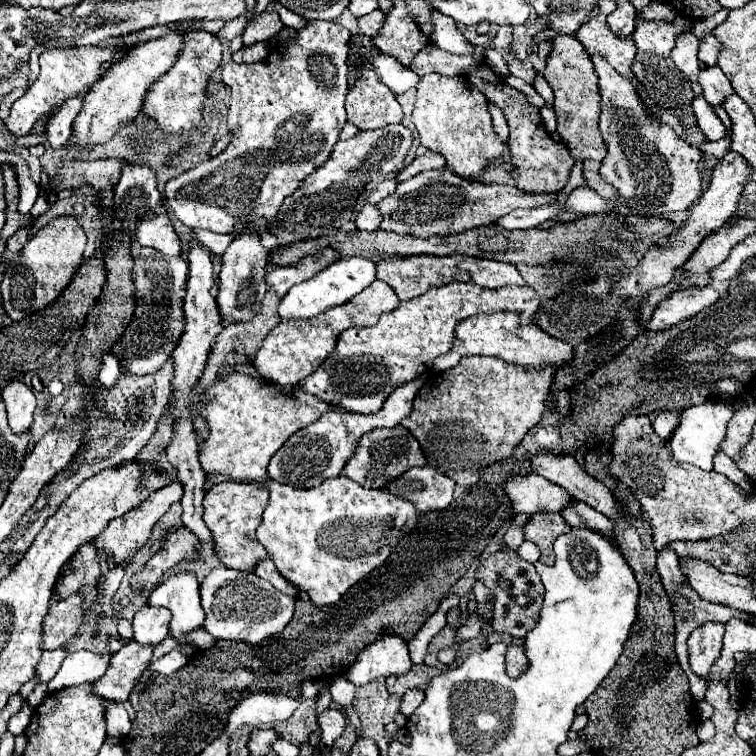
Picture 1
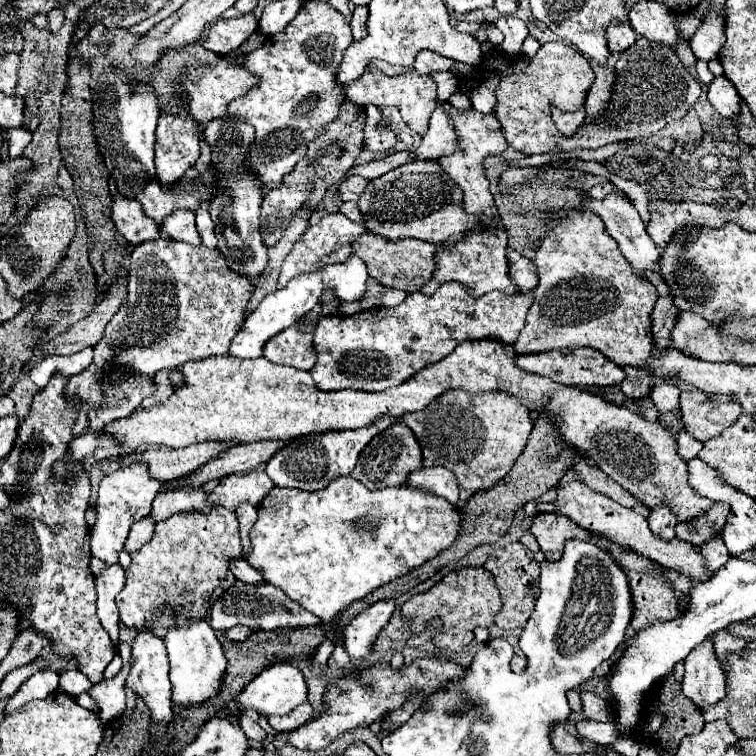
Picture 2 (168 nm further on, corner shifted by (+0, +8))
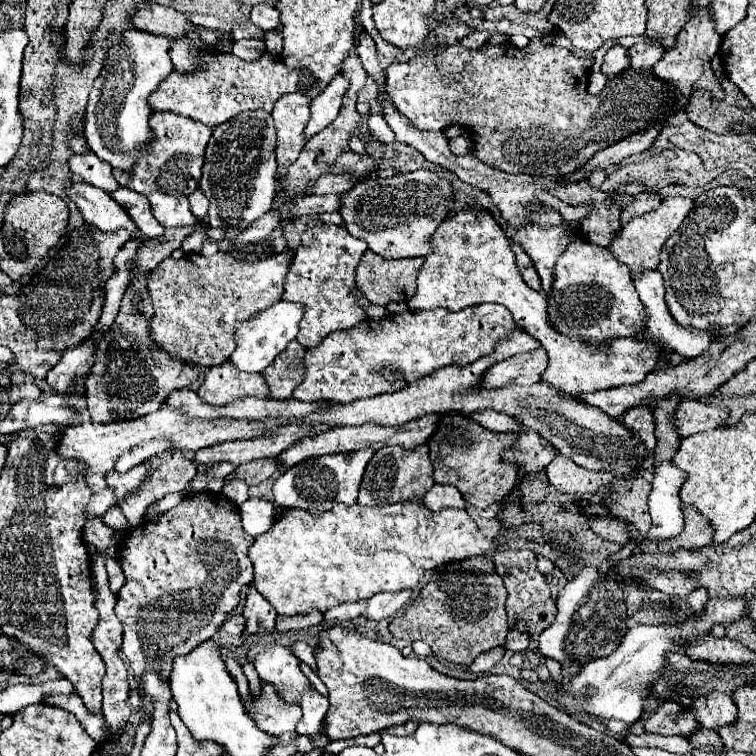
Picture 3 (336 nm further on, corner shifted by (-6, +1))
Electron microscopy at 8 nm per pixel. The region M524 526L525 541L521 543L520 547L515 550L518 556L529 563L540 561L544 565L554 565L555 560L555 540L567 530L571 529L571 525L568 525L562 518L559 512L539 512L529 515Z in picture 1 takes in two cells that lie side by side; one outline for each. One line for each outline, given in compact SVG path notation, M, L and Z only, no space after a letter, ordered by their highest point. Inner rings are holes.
M539 512L529 515L524 526L525 540L534 543L540 549L540 562L544 565L554 565L555 540L571 529L559 512Z
M525 540L523 543L520 544L521 546L515 550L518 556L529 563L537 562L540 560L541 554L540 549L534 545L534 543L530 542L529 540Z

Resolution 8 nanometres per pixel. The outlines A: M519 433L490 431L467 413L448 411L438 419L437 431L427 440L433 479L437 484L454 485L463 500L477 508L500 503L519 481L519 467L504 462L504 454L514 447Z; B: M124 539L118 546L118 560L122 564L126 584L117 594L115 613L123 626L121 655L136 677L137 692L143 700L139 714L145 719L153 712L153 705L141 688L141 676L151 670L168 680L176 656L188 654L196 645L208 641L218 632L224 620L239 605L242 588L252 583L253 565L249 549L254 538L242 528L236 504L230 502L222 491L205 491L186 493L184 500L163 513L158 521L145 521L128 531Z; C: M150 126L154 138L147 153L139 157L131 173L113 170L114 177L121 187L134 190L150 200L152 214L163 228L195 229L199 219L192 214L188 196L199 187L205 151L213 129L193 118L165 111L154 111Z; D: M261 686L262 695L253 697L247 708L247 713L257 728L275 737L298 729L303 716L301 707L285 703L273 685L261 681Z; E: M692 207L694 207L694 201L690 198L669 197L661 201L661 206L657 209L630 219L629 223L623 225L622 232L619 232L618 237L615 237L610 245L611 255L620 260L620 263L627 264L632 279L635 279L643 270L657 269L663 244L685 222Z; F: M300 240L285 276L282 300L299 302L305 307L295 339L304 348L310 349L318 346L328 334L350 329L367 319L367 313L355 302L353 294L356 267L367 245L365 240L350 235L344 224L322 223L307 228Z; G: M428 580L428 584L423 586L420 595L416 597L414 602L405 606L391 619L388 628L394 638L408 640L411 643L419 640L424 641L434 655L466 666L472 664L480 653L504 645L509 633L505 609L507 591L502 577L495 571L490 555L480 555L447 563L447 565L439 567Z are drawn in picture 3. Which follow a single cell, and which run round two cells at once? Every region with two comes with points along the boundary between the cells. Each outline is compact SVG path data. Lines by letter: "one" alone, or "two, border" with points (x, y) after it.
A: one
B: one
C: one
D: one
E: one
F: one
G: one

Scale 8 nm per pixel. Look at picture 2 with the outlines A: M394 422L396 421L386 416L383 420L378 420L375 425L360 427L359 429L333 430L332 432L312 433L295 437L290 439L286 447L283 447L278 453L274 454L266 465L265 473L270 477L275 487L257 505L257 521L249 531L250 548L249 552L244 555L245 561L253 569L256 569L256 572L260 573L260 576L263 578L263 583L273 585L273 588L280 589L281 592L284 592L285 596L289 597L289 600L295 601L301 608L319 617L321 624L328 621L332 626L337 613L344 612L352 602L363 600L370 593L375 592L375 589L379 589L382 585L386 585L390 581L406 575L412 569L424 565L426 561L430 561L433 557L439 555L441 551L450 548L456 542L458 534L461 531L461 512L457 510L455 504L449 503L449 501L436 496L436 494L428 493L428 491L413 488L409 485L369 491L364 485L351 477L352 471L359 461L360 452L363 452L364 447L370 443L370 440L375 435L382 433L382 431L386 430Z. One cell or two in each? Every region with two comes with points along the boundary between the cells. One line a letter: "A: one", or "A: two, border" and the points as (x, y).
A: two, border (350, 476), (338, 476), (326, 488), (319, 490), (310, 491), (295, 487), (275, 487)

